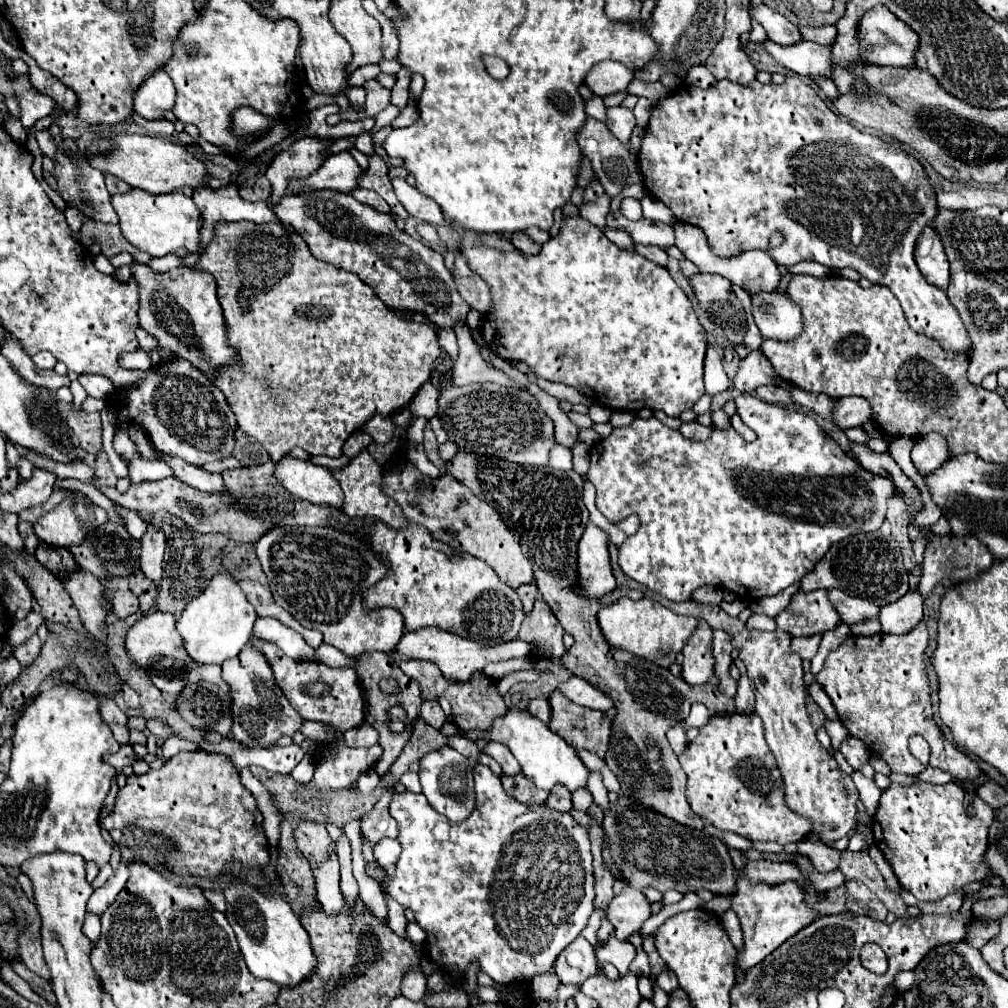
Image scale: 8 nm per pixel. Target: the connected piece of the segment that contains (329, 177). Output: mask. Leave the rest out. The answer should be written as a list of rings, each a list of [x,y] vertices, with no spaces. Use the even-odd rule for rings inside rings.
[[[349,151],[332,155],[309,177],[305,179],[289,179],[289,193],[303,193],[311,189],[331,189],[341,193],[351,193],[357,189],[357,177],[363,169]]]

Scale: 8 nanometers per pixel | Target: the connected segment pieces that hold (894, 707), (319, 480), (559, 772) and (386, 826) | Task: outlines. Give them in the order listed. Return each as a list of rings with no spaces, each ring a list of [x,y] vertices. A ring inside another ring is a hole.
[[[925,621],[903,635],[849,635],[827,655],[823,669],[815,679],[819,685],[823,685],[825,693],[833,701],[849,735],[861,739],[873,755],[879,755],[891,767],[891,771],[919,775],[927,765],[931,765],[947,771],[955,779],[977,779],[981,775],[979,765],[959,749],[951,749],[933,719],[925,671],[927,641],[929,635]],[[913,733],[923,735],[931,745],[931,757],[927,765],[915,759],[909,751],[907,739]]]
[[[283,455],[275,463],[275,477],[295,497],[335,509],[343,505],[343,491],[327,467]]]
[[[507,709],[507,713],[503,717],[493,719],[493,725],[489,731],[463,731],[459,729],[459,734],[467,739],[487,739],[487,741],[499,741],[503,745],[507,745],[511,749],[511,753],[515,755],[515,759],[519,761],[523,773],[533,779],[533,783],[541,789],[551,791],[555,787],[555,783],[565,783],[565,787],[569,791],[575,791],[579,787],[587,785],[587,775],[589,769],[581,763],[581,759],[577,757],[575,749],[569,747],[565,743],[563,737],[559,737],[557,733],[553,733],[549,729],[547,723],[541,723],[537,717],[533,717],[527,709]]]
[[[391,789],[385,791],[379,803],[365,817],[361,817],[361,833],[371,843],[379,843],[385,837],[397,839],[397,821],[389,815],[389,799],[391,799]]]

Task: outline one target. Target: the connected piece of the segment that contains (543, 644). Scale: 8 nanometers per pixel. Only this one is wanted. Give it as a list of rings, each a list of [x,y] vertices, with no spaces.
[[[537,599],[533,613],[527,615],[525,621],[521,623],[519,637],[529,643],[537,643],[541,649],[537,655],[557,659],[565,651],[563,633],[565,631],[557,617],[553,615],[551,607],[543,599]]]

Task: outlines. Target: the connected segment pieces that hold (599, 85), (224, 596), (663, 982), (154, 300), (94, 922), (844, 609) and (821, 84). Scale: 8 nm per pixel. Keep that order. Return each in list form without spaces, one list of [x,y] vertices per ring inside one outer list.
[[[601,61],[597,63],[587,75],[585,75],[585,85],[595,93],[595,95],[611,95],[617,91],[625,91],[627,85],[633,81],[635,71],[627,69],[623,63],[617,61]]]
[[[227,569],[213,575],[203,595],[193,599],[177,621],[177,631],[185,639],[185,649],[195,661],[201,663],[223,663],[229,657],[239,655],[243,645],[249,641],[253,623],[257,619],[255,609],[245,599],[245,593],[231,577]]]
[[[663,969],[657,976],[657,985],[666,993],[671,993],[677,989],[677,977],[671,970]]]
[[[137,261],[131,263],[131,271],[141,293],[139,325],[149,335],[155,335],[159,345],[171,349],[177,357],[187,359],[199,371],[207,373],[207,377],[213,377],[217,367],[237,359],[237,351],[225,343],[225,319],[215,293],[217,283],[211,273],[187,265],[155,273],[149,265]]]
[[[87,913],[87,917],[85,917],[85,927],[83,927],[83,931],[85,931],[85,935],[87,935],[91,941],[97,941],[99,935],[101,935],[101,921],[99,921],[99,919],[101,919],[101,917],[95,915],[95,913]]]
[[[827,589],[827,595],[829,595],[829,603],[841,615],[841,621],[845,621],[847,625],[853,625],[861,619],[877,617],[877,607],[873,607],[873,603],[865,599],[849,597],[845,591],[839,591],[839,589]]]
[[[821,77],[821,79],[815,79],[815,83],[817,83],[817,87],[829,97],[829,99],[835,99],[837,97],[837,87],[835,87],[835,83],[829,79],[829,77]]]

